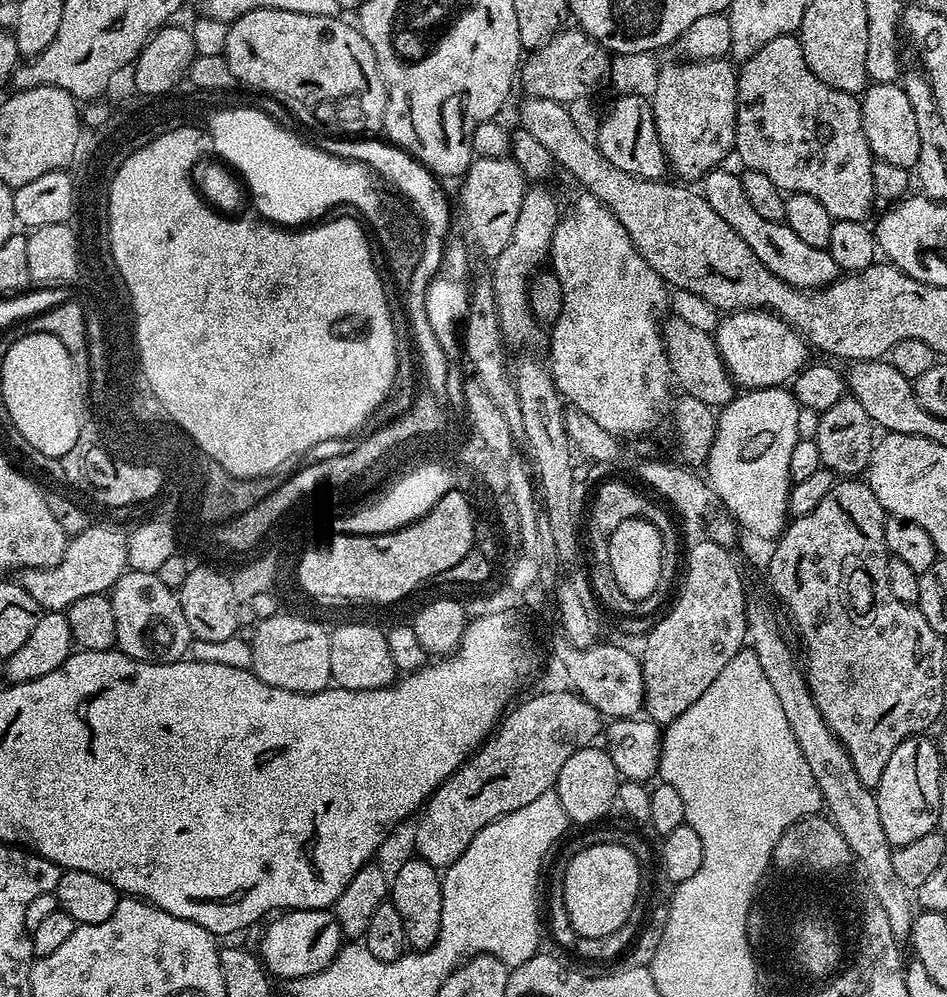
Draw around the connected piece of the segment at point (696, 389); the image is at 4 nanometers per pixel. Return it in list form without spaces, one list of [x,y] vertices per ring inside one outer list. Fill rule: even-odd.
[[[680,316],[667,317],[662,328],[664,352],[668,356],[668,370],[673,381],[680,383],[680,392],[690,398],[698,398],[698,402],[706,402],[713,410],[719,410],[732,401],[734,381],[728,373],[724,359],[716,346],[711,331],[699,328]],[[733,388],[733,389],[732,389]]]

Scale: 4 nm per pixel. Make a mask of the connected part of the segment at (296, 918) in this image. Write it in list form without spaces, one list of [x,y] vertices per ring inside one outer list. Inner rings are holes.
[[[327,908],[288,910],[272,919],[267,921],[268,929],[260,940],[258,955],[265,969],[273,977],[280,976],[281,981],[306,978],[326,970],[346,940],[336,921],[335,911]]]

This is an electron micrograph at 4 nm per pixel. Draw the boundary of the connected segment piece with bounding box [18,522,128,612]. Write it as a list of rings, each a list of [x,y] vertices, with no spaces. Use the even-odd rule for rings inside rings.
[[[92,522],[88,529],[69,539],[62,558],[49,568],[25,568],[18,583],[44,612],[64,612],[78,598],[107,593],[128,568],[128,537],[108,524]]]

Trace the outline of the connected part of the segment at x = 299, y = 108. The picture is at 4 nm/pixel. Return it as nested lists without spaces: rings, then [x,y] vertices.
[[[259,8],[227,25],[228,37],[224,40],[222,55],[230,66],[233,81],[257,88],[285,104],[308,128],[321,128],[321,133],[337,138],[368,138],[384,127],[384,111],[388,90],[376,65],[376,55],[366,42],[359,27],[350,25],[344,18],[311,16],[290,10]]]

